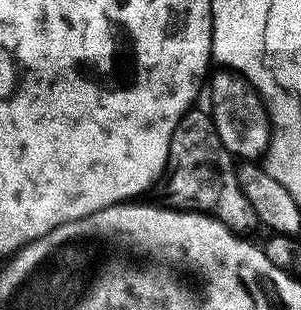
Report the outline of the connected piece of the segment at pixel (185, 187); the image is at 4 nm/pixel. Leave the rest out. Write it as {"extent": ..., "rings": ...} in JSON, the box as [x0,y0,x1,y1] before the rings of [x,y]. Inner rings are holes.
{"extent":[163,106,259,234],"rings":[[[194,106],[185,112],[171,134],[169,163],[163,176],[163,185],[165,184],[164,207],[176,208],[179,212],[200,212],[213,217],[220,224],[225,224],[233,233],[249,234],[253,227],[258,227],[259,221],[251,202],[247,202],[243,190],[239,190],[234,157],[230,156],[223,146],[223,142],[213,125],[212,115],[205,110],[200,112],[199,109],[200,107]]]}

